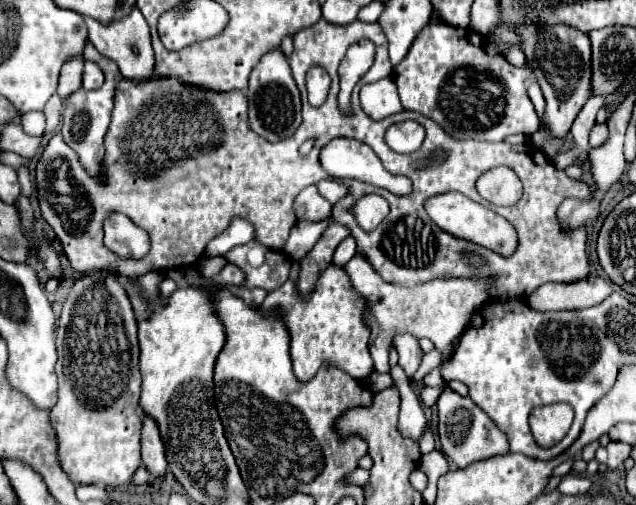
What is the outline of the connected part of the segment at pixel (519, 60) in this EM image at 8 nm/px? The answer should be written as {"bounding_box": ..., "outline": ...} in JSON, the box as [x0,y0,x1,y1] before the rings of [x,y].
{"bounding_box":[500,47,528,67],"outline":[[[500,47],[500,49],[506,51],[506,59],[508,59],[512,65],[516,65],[516,67],[526,67],[526,65],[528,65],[522,49],[506,49],[506,47]]]}

